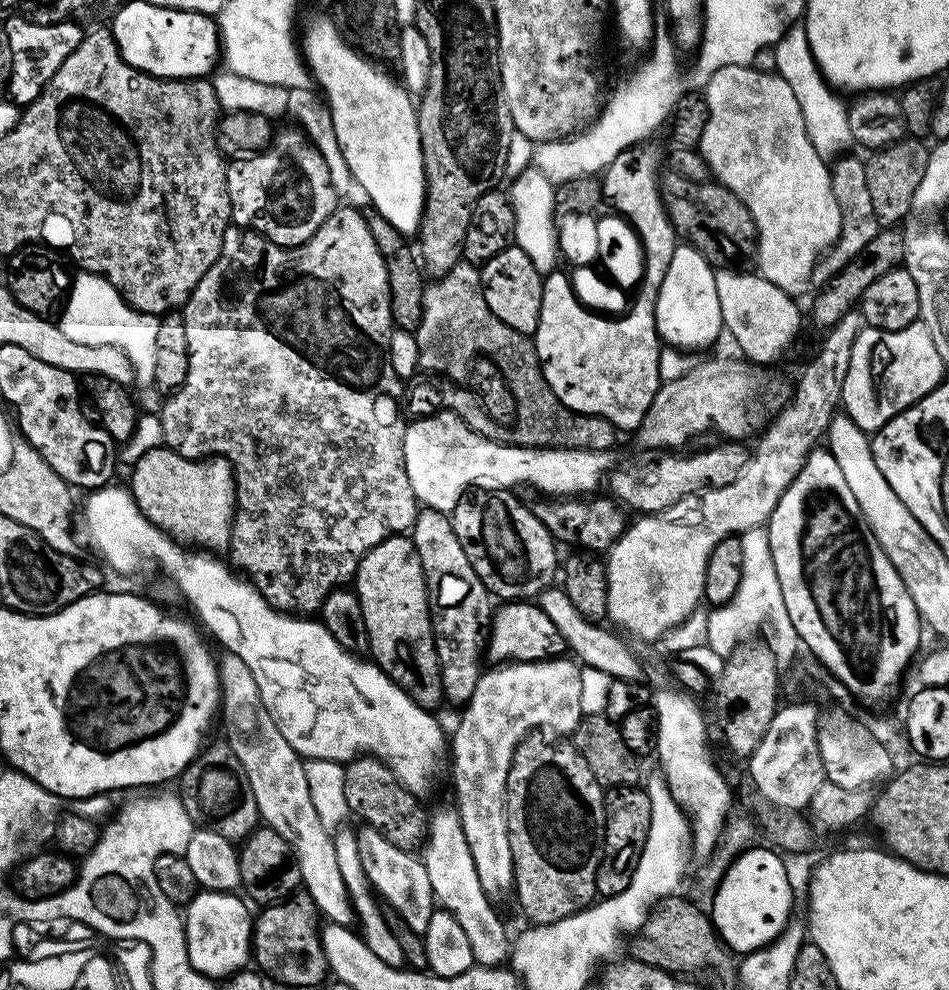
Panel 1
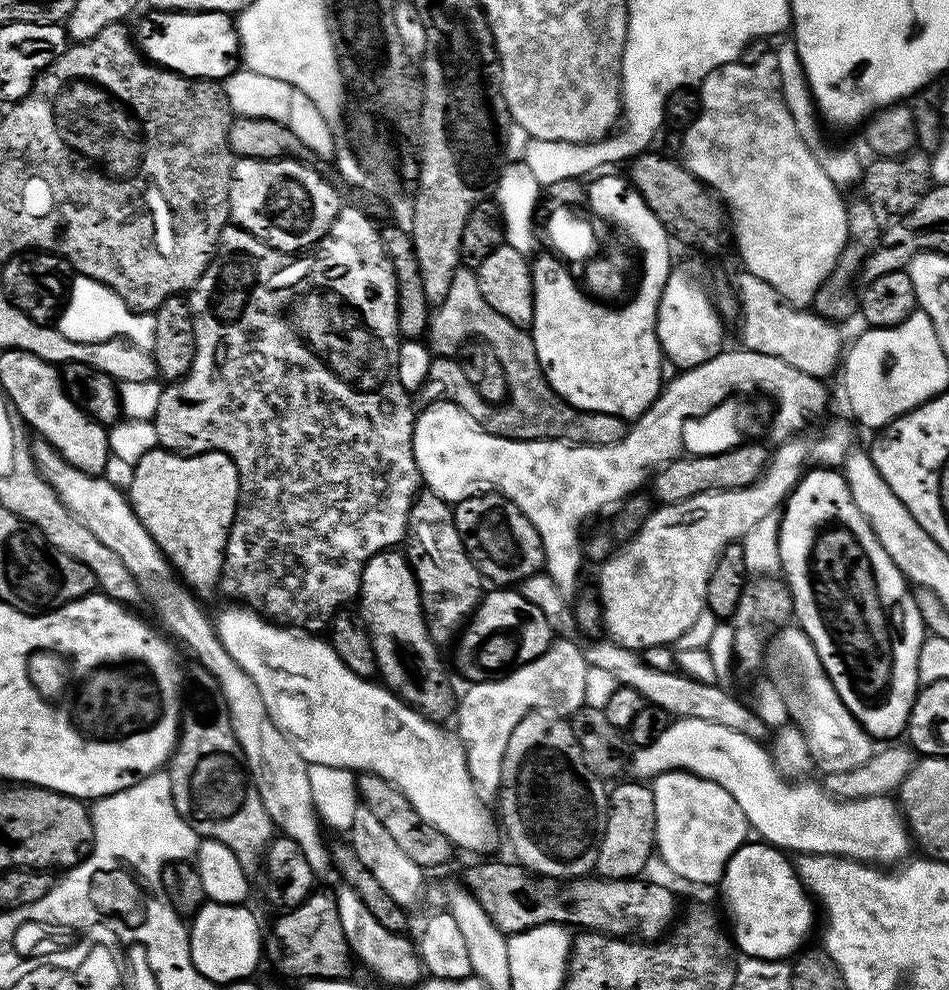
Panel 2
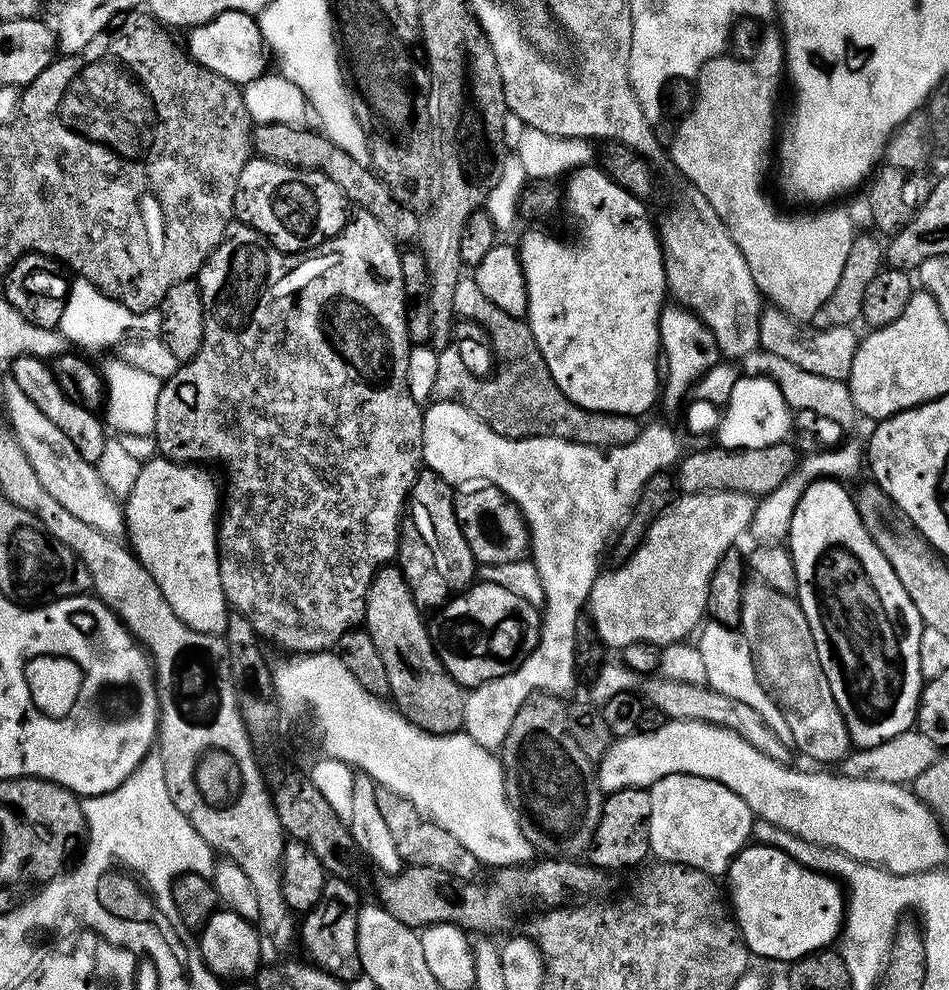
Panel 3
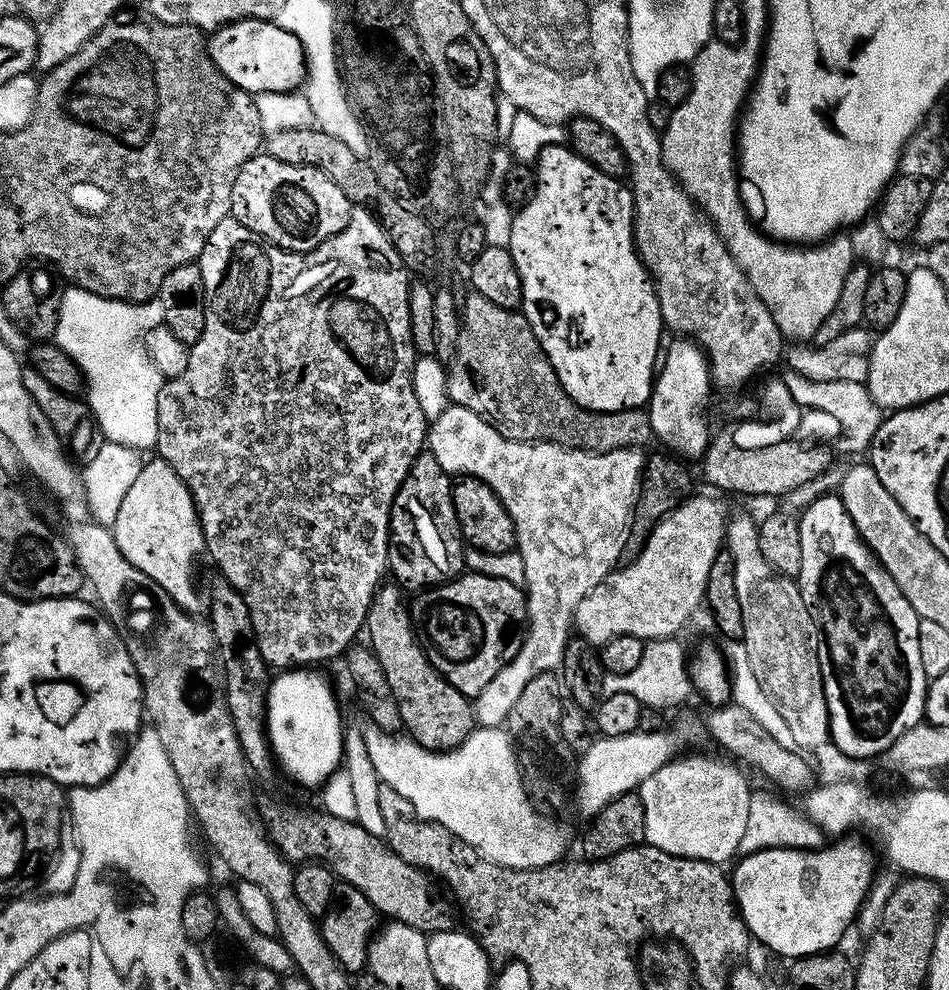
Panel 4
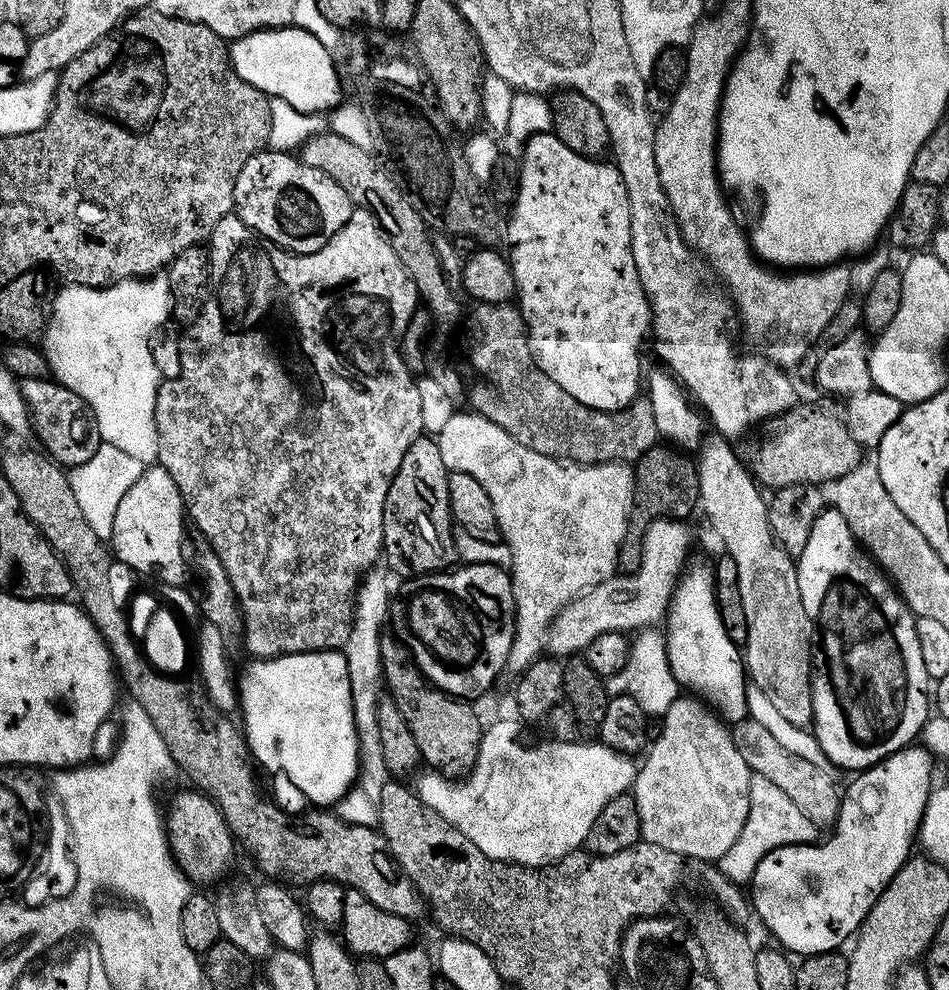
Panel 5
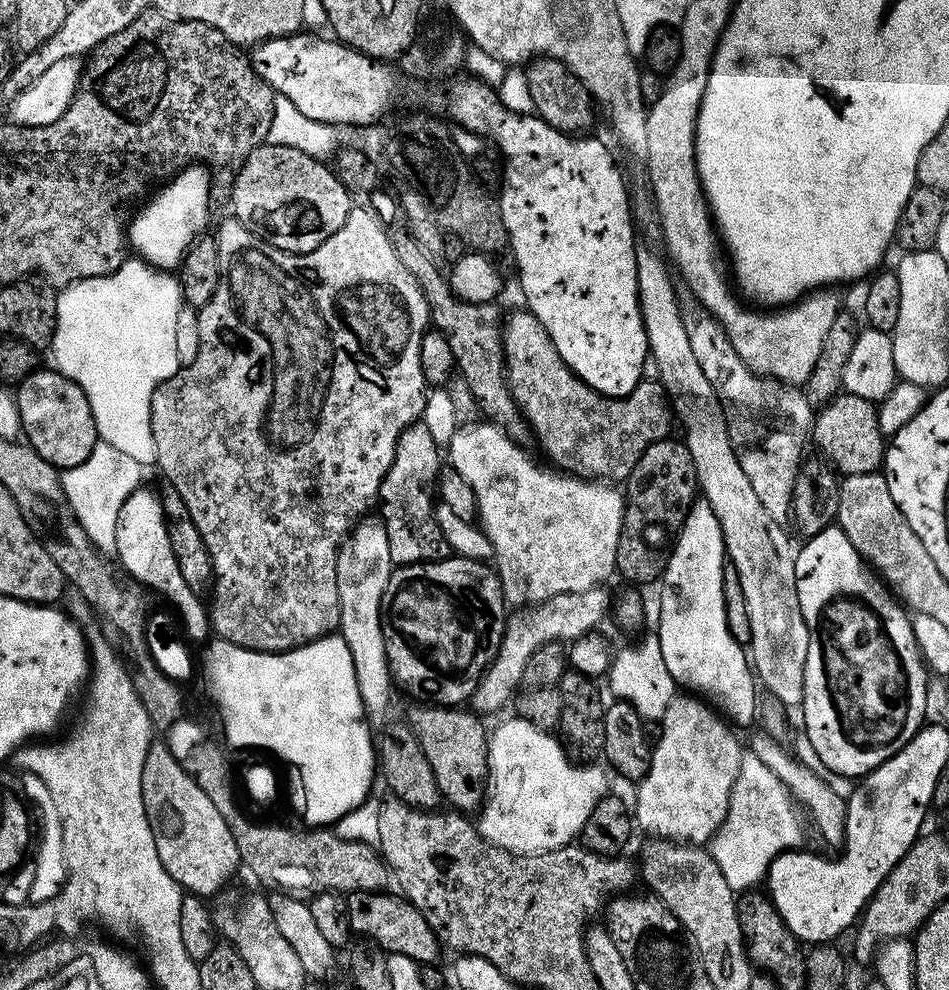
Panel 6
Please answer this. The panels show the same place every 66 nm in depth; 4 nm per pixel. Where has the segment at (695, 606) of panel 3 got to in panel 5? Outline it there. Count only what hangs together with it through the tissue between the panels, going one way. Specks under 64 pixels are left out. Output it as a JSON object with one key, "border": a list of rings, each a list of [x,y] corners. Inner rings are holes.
{"border":[[[668,519],[656,520],[646,530],[642,562],[636,572],[611,576],[609,580],[596,584],[576,600],[570,601],[557,614],[546,637],[546,648],[553,657],[567,658],[583,653],[588,642],[600,634],[632,634],[637,630],[651,629],[665,619],[672,594],[676,591],[676,582],[685,567],[688,543],[692,540],[691,530],[682,521]]]}

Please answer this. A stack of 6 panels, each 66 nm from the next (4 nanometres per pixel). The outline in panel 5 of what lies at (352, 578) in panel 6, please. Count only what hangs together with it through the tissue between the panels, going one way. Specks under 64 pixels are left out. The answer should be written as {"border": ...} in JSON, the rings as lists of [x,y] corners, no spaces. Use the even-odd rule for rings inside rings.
{"border":[[[373,566],[363,573],[362,579],[356,589],[356,602],[352,609],[352,629],[350,638],[342,649],[346,658],[346,670],[350,678],[350,698],[354,710],[354,726],[358,738],[358,750],[360,751],[360,770],[358,773],[358,787],[369,795],[372,801],[379,801],[382,794],[382,786],[390,779],[390,773],[386,766],[386,757],[382,755],[382,738],[378,734],[378,706],[382,699],[384,683],[384,651],[380,648],[380,638],[385,635],[386,625],[390,620],[390,609],[393,599],[400,590],[402,580],[395,572],[384,566]]]}

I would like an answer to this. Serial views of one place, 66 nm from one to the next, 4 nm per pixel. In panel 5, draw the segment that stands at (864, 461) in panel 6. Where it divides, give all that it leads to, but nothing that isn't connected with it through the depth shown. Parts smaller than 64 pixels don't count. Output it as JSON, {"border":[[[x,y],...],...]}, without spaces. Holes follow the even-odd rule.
{"border":[[[828,404],[821,412],[812,412],[804,416],[793,428],[785,430],[781,436],[762,445],[756,457],[750,463],[750,472],[765,489],[777,490],[795,483],[810,483],[819,486],[850,474],[862,463],[862,447],[851,436],[847,419]]]}

